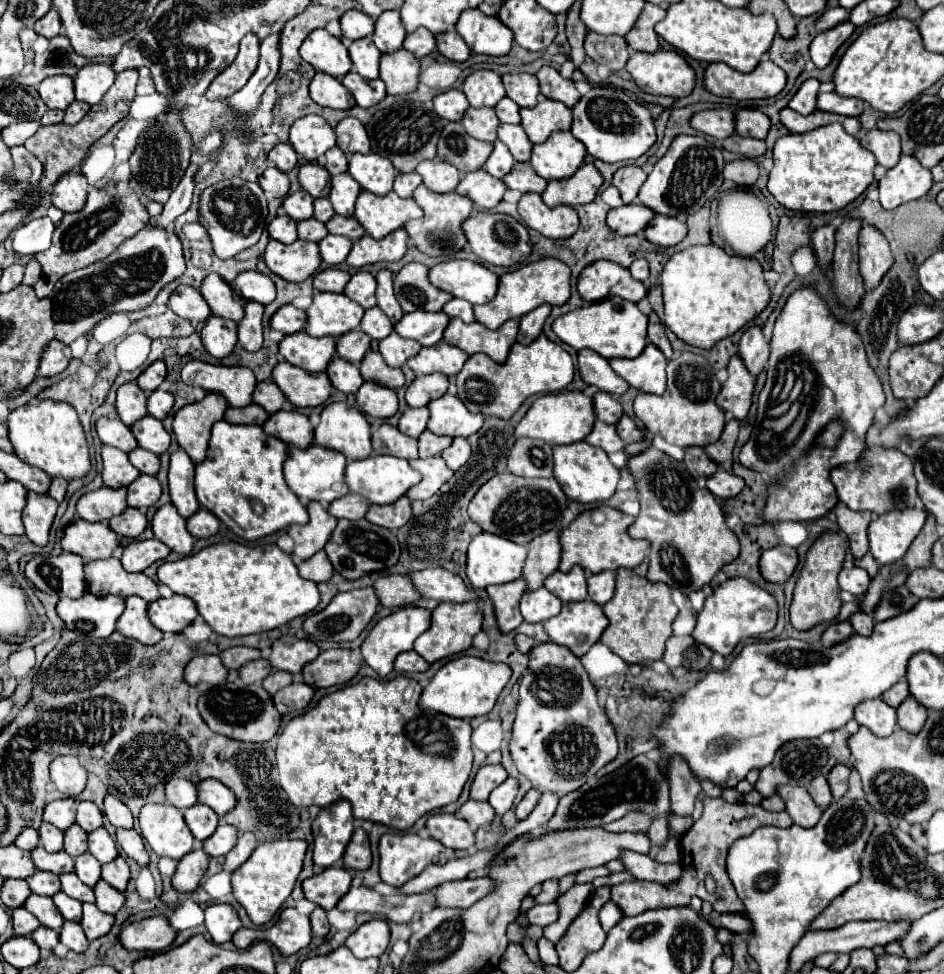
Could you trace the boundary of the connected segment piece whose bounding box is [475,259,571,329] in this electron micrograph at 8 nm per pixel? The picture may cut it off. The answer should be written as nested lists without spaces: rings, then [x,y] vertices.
[[[541,259],[537,263],[529,263],[517,271],[501,275],[499,291],[497,291],[495,299],[485,305],[477,305],[475,319],[481,325],[485,325],[487,329],[499,329],[505,321],[509,321],[509,319],[517,321],[543,303],[563,305],[569,297],[571,297],[571,269],[561,261]]]

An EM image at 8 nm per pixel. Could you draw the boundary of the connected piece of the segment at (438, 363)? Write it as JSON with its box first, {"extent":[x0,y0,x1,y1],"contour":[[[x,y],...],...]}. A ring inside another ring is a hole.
{"extent":[407,341,469,377],"contour":[[[439,341],[433,347],[423,347],[419,355],[411,357],[407,365],[415,371],[417,377],[431,375],[431,373],[443,373],[447,377],[457,375],[469,355],[445,341]]]}

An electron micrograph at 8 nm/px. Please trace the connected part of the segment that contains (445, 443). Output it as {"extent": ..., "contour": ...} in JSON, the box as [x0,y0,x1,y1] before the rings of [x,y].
{"extent":[419,431,453,459],"contour":[[[425,431],[419,437],[419,457],[427,459],[433,455],[439,455],[443,449],[447,449],[451,445],[451,441],[453,439],[449,439],[449,437],[437,437],[431,431]]]}

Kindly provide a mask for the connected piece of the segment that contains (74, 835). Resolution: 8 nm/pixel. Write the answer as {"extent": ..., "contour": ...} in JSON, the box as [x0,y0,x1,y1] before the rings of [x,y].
{"extent":[65,823,87,857],"contour":[[[77,823],[65,831],[65,851],[71,857],[79,857],[87,853],[87,833]]]}

